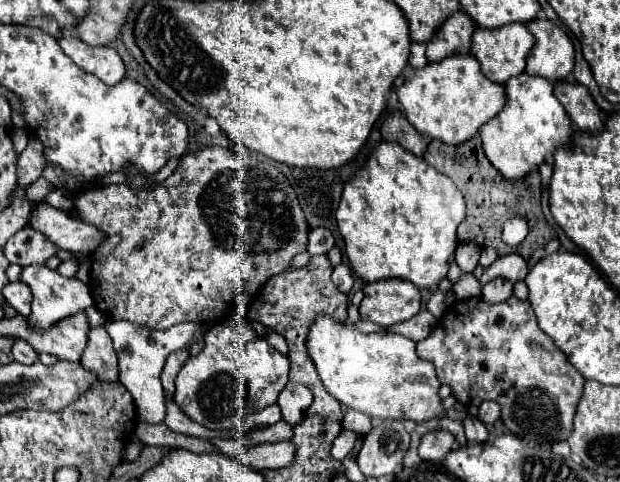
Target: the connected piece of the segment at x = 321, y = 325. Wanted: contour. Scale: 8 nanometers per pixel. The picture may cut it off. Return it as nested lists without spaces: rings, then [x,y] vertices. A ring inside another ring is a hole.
[[[321,315],[309,325],[307,353],[325,389],[343,407],[397,421],[427,421],[443,413],[437,395],[441,383],[433,365],[421,361],[415,353],[415,343],[403,335],[387,331],[365,335],[351,323],[337,323],[329,315]]]

